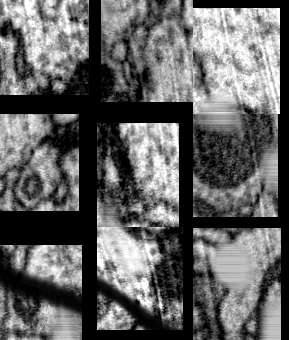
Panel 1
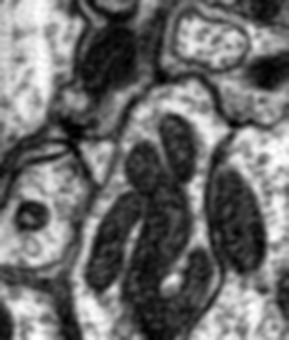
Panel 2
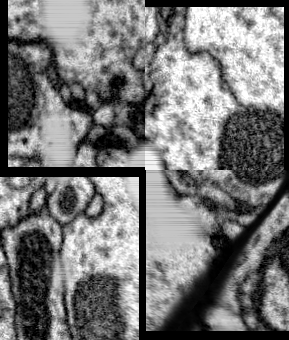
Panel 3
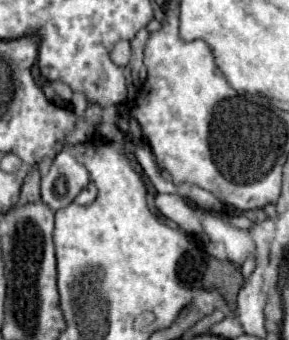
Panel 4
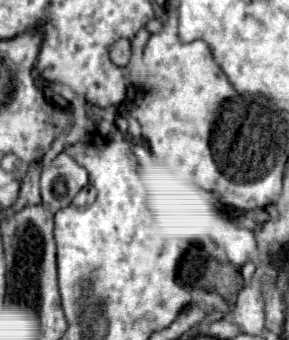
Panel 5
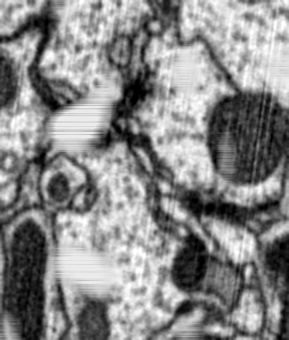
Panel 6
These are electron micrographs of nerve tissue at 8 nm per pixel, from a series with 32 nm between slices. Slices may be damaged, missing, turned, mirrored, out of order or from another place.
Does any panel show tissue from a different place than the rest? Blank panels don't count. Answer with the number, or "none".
2

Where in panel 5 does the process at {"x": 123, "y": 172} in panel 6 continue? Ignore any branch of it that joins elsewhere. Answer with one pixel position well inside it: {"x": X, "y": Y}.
{"x": 117, "y": 265}

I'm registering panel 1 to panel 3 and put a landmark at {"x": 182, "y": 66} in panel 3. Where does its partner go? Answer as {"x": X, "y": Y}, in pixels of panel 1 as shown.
{"x": 175, "y": 46}

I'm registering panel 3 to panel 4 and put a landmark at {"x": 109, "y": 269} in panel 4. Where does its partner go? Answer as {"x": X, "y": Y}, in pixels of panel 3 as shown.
{"x": 118, "y": 285}

